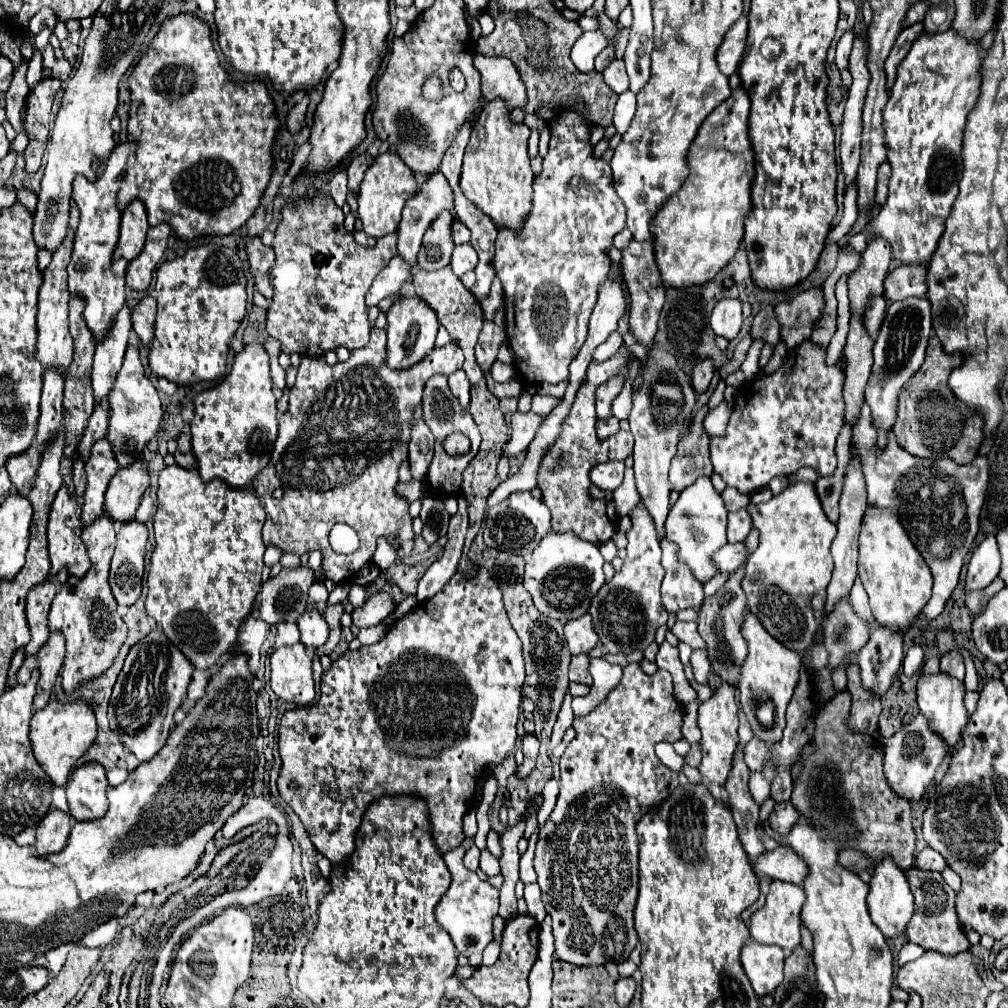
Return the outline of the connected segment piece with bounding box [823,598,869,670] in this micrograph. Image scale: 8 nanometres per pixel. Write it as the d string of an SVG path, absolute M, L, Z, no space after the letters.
M843 598L835 612L829 616L825 632L823 632L823 644L829 650L831 656L831 668L835 670L839 664L845 662L845 656L851 652L859 652L869 638L869 628L855 616L855 612L849 606L849 598Z

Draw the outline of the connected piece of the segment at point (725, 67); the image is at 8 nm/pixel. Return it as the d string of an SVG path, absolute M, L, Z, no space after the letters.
M741 16L723 36L723 42L717 50L717 64L725 76L731 76L739 70L747 38L747 16Z

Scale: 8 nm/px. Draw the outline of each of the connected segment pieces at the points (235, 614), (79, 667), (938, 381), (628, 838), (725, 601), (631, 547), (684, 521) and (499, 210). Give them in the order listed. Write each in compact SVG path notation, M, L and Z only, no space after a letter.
M177 464L173 466L165 466L159 472L159 488L157 488L157 512L153 516L153 530L155 530L155 552L151 556L151 570L149 570L149 578L147 578L147 600L145 600L145 608L147 614L153 616L157 620L157 624L163 628L165 636L179 646L179 650L193 662L195 668L211 668L217 662L221 662L221 658L229 652L229 648L235 644L237 640L237 630L245 620L245 614L249 614L251 604L259 592L261 586L261 568L263 568L263 552L265 552L265 544L261 540L261 528L265 524L265 512L263 506L259 504L259 498L255 496L255 490L251 488L231 488L229 484L221 482L221 480L211 480L211 482L203 482L197 470L187 470L181 468Z
M103 514L93 526L83 528L81 540L91 558L91 570L85 578L69 578L63 590L55 596L49 612L49 630L65 636L65 662L61 672L63 692L71 694L81 682L93 680L111 668L119 654L123 640L127 638L127 624L117 616L117 602L109 586L109 562L115 550L115 528L113 522Z
M931 334L925 362L899 394L893 434L897 438L897 444L909 454L931 460L947 456L957 464L969 464L977 456L977 450L983 442L983 416L973 408L967 408L961 400L955 400L955 394L951 398L951 388L947 388L949 374L959 364L963 364L963 360L959 360L959 356L945 354L939 338Z
M627 664L621 682L617 684L615 690L607 696L607 700L597 706L591 714L575 718L573 728L577 730L575 740L569 744L567 752L561 756L559 766L561 766L561 792L555 804L555 810L547 818L545 826L539 830L539 840L537 840L537 852L535 852L535 872L537 872L537 884L541 886L541 900L545 906L545 912L553 920L553 938L555 938L555 958L575 964L575 966L605 966L609 962L621 964L623 960L629 958L633 948L637 946L637 932L633 928L633 910L637 902L637 840L635 840L635 824L637 820L647 814L653 806L661 804L677 786L679 782L669 782L669 768L655 756L655 744L657 742L675 742L681 738L681 724L683 724L683 714L681 706L673 698L673 684L671 684L671 674L667 670L657 670L653 676L647 676L639 664Z
M745 564L739 566L739 568L729 576L729 580L727 580L713 596L705 598L705 602L703 602L703 606L701 606L701 610L699 610L699 618L697 618L698 612L692 608L681 610L676 614L678 620L695 621L697 619L697 628L699 628L699 634L703 636L705 644L707 644L709 662L711 662L713 672L719 674L719 676L721 676L725 682L729 682L731 686L737 682L737 678L739 678L739 668L741 668L741 664L743 664L743 660L745 660L745 656L747 656L747 642L745 642L743 636L741 636L741 622L743 622L743 612L745 612L745 606L747 606L747 602L745 602L745 592L741 590L743 574L745 574Z
M643 506L629 512L631 528L627 530L627 556L617 572L591 600L589 614L593 616L593 628L607 652L629 654L633 650L645 650L653 638L655 630L667 622L667 610L661 602L661 580L665 570L661 566L661 548L655 534L653 520Z
M697 478L697 482L693 482L681 492L679 500L669 510L665 528L667 528L667 538L679 546L679 558L691 568L697 580L701 582L711 580L711 576L715 576L711 556L713 552L717 552L721 546L727 544L727 536L725 536L727 510L721 494L715 492L709 478Z
M493 100L487 102L477 116L469 144L465 148L461 190L477 208L481 208L495 220L497 228L511 228L519 232L531 210L533 172L527 154L529 128L525 124L511 122L507 112L509 106L505 104L505 100Z

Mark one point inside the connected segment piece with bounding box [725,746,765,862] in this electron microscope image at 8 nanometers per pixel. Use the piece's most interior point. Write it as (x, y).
(746, 813)

